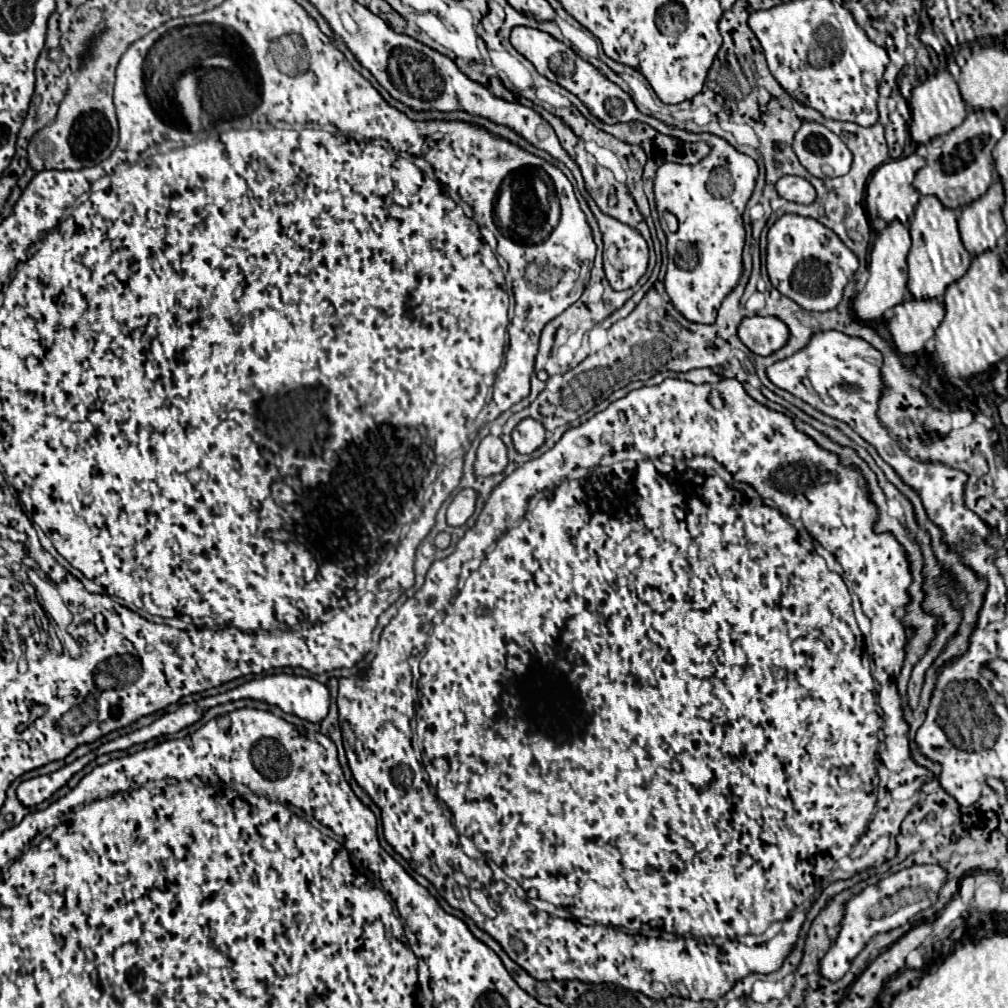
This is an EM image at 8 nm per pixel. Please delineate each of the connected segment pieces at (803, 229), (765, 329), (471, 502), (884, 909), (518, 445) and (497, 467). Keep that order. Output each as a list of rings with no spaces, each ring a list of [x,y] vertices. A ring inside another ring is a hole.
[[[784,214],[768,230],[766,268],[772,286],[800,304],[804,310],[826,312],[838,306],[844,286],[858,270],[856,254],[826,226],[814,218]]]
[[[752,316],[744,318],[738,326],[740,340],[760,356],[770,356],[778,348],[782,348],[788,340],[788,328],[782,320],[774,316]]]
[[[474,488],[460,490],[448,506],[448,514],[446,514],[448,524],[450,526],[462,526],[474,514],[476,498],[478,498],[478,490],[474,490]]]
[[[936,864],[910,866],[910,868],[904,868],[900,872],[886,876],[886,878],[878,880],[876,884],[866,886],[862,892],[854,894],[846,902],[844,916],[842,916],[842,930],[838,932],[834,944],[828,948],[826,956],[820,960],[818,972],[826,980],[832,980],[832,982],[840,980],[850,970],[852,960],[860,954],[860,950],[866,946],[866,942],[874,934],[894,930],[894,928],[906,924],[920,910],[930,908],[936,902],[938,892],[944,882],[946,882],[946,872]]]
[[[524,418],[512,432],[514,448],[524,454],[532,454],[536,448],[540,448],[546,440],[546,430],[542,422],[534,418]]]
[[[486,436],[476,450],[476,474],[492,476],[504,472],[508,466],[506,444],[498,436]]]

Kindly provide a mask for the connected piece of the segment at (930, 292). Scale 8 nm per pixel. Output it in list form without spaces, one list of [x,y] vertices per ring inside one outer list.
[[[924,196],[910,218],[910,236],[912,248],[908,254],[908,292],[918,300],[940,300],[946,286],[962,278],[970,264],[970,254],[964,250],[958,234],[956,212],[944,208],[936,196]]]

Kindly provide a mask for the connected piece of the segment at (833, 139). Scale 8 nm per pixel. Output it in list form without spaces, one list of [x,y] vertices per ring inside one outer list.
[[[804,122],[794,136],[792,148],[800,164],[816,178],[844,176],[852,164],[848,146],[818,122]]]

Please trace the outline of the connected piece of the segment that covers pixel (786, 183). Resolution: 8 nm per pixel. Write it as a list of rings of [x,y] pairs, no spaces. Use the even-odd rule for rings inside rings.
[[[782,176],[776,182],[776,190],[782,198],[798,202],[798,204],[810,204],[816,198],[816,190],[814,186],[800,176]]]

